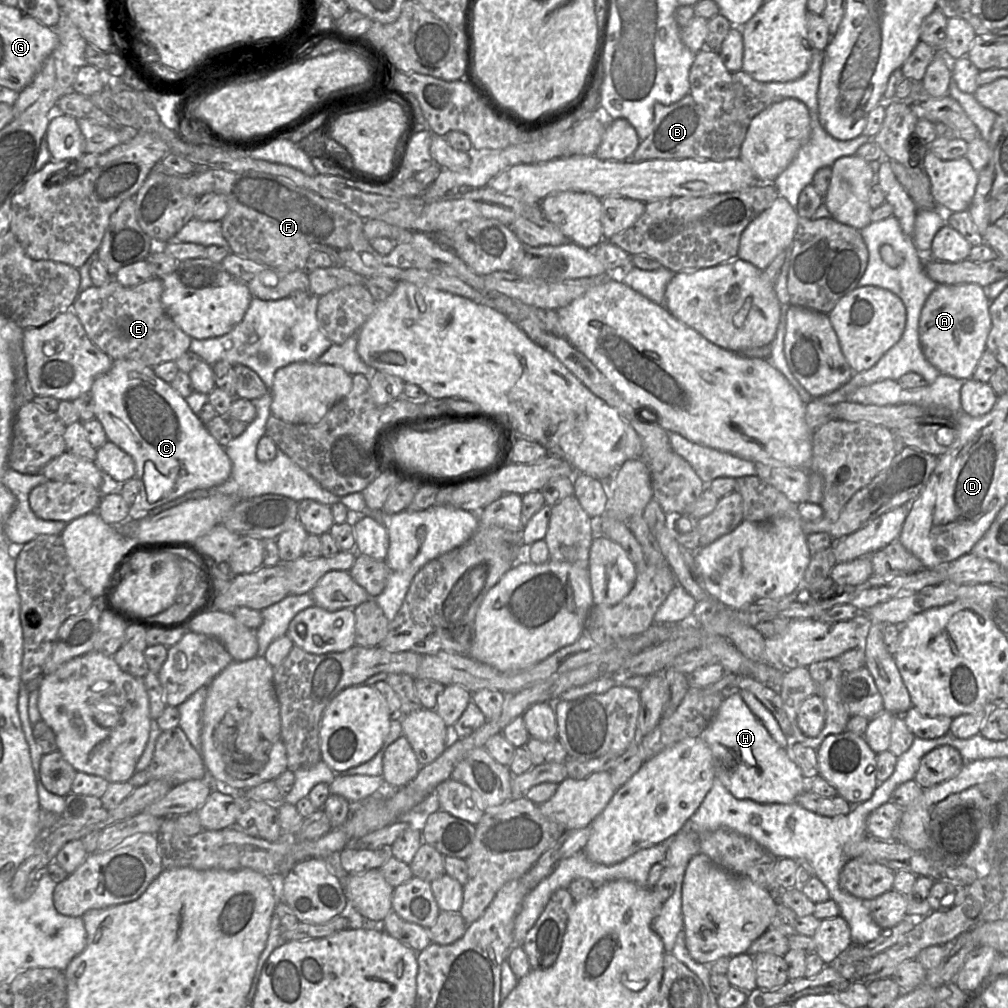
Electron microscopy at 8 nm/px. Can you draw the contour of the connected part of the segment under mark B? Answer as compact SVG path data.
M742 70L732 73L732 80L735 89L733 108L720 116L709 116L690 94L669 106L656 104L650 135L640 141L635 152L626 161L687 158L723 161L739 158L750 122L767 107L784 98L774 95L766 88L765 83L754 80Z

